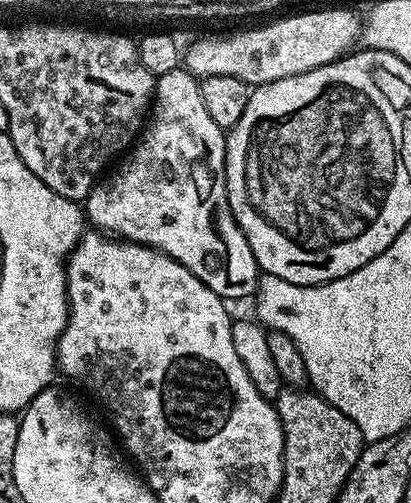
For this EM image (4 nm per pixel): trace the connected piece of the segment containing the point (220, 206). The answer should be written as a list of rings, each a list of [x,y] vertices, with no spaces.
[[[179,66],[155,79],[148,119],[140,133],[140,139],[133,145],[125,160],[126,165],[119,172],[111,171],[94,185],[84,201],[85,219],[89,223],[91,220],[95,229],[111,237],[128,240],[132,244],[143,244],[168,254],[176,262],[180,262],[180,266],[192,270],[192,274],[196,274],[196,278],[200,278],[204,286],[211,288],[227,302],[242,300],[245,296],[253,297],[258,291],[260,269],[252,248],[248,246],[248,240],[244,238],[228,206],[226,132],[216,126],[216,122],[212,122],[208,109],[204,107],[199,77]]]

